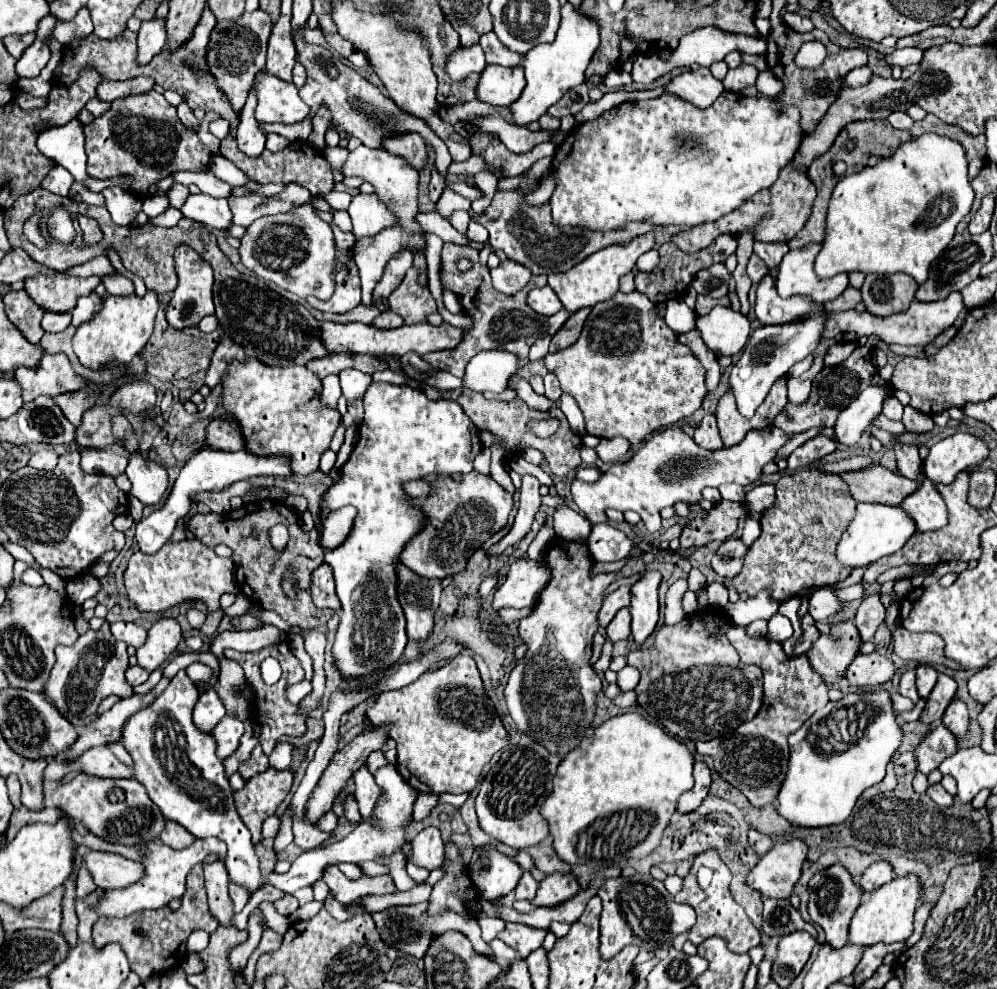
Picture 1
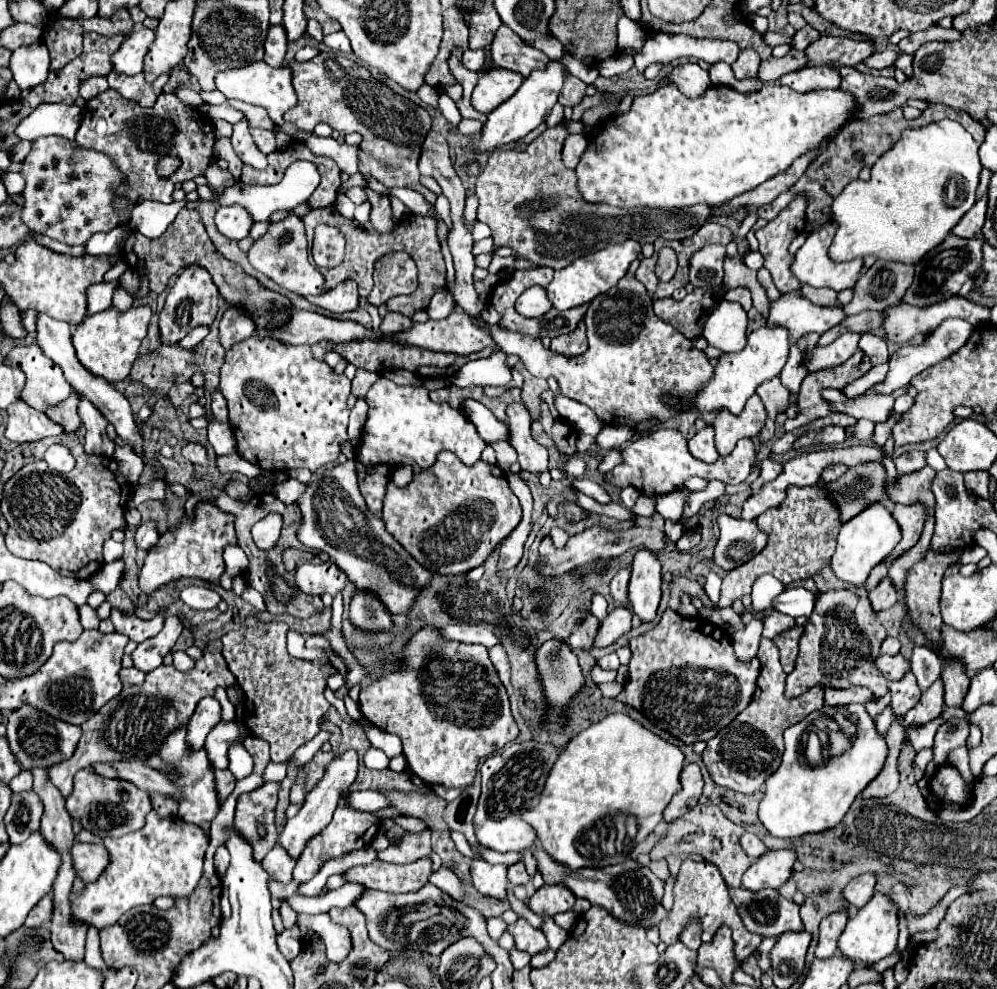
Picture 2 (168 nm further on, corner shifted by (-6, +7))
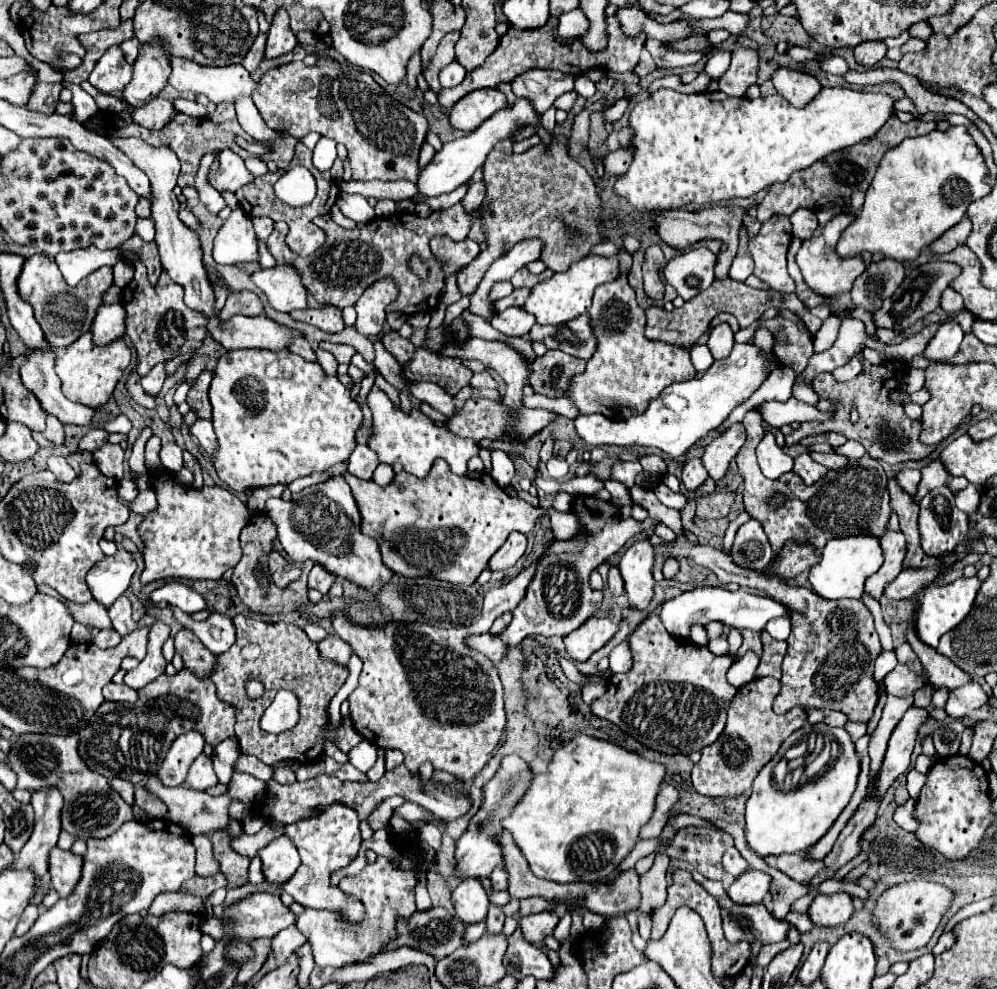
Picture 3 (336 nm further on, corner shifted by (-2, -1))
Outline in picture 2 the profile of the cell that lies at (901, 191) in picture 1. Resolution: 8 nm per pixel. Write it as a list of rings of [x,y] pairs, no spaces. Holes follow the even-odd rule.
[[[940,120],[926,128],[904,130],[902,138],[872,166],[872,178],[868,182],[856,178],[834,200],[832,214],[838,222],[838,230],[828,256],[834,262],[848,262],[854,258],[876,256],[886,262],[904,262],[916,266],[932,248],[944,242],[958,220],[972,208],[976,200],[976,188],[980,180],[980,158],[976,140],[954,120]]]

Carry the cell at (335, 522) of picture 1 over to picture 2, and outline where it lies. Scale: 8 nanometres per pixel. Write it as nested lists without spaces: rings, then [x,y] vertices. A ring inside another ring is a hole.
[[[354,460],[336,464],[320,478],[314,478],[304,496],[298,498],[298,504],[304,516],[298,538],[304,546],[326,552],[348,574],[356,588],[378,592],[392,614],[410,614],[418,594],[430,584],[434,574],[414,562],[414,558],[386,532],[382,518],[366,508],[356,484]]]

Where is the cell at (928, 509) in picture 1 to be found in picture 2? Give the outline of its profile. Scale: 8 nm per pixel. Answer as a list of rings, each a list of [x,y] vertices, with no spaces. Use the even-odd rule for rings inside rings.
[[[914,502],[914,504],[894,504],[892,506],[892,514],[894,518],[898,518],[902,530],[904,530],[904,536],[902,536],[902,542],[894,548],[894,554],[890,554],[886,558],[886,562],[894,562],[900,554],[904,554],[906,550],[910,550],[922,536],[922,530],[924,530],[924,522],[928,518],[926,514],[926,506],[920,504],[920,502]]]

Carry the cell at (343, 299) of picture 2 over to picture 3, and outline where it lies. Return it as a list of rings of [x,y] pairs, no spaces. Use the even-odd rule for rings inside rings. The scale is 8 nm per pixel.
[[[326,306],[322,310],[294,310],[290,314],[294,320],[298,322],[306,322],[306,324],[312,324],[328,334],[338,334],[344,330],[344,322],[342,322],[342,312],[338,308],[332,308],[332,306]]]

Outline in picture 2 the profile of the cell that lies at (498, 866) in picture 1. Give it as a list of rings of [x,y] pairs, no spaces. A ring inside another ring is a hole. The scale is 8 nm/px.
[[[474,856],[470,864],[472,884],[482,896],[494,896],[506,900],[508,888],[508,866],[506,864],[488,864],[486,860]]]

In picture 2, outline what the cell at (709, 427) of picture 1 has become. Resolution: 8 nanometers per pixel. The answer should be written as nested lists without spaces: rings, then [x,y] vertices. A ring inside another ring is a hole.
[[[706,424],[702,430],[698,430],[696,436],[688,440],[688,446],[690,446],[690,452],[696,458],[702,458],[704,462],[714,462],[720,456],[714,446],[714,426],[712,424]]]

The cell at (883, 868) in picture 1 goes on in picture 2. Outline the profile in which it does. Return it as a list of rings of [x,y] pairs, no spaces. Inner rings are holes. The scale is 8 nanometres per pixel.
[[[864,872],[860,876],[856,876],[846,888],[844,888],[844,898],[862,908],[874,894],[874,886],[876,886],[876,874],[874,872]]]

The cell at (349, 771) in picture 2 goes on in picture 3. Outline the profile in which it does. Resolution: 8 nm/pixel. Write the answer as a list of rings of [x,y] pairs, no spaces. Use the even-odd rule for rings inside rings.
[[[274,838],[268,846],[264,846],[258,856],[262,858],[262,872],[266,882],[282,884],[288,882],[298,870],[300,854],[290,846],[288,838]]]

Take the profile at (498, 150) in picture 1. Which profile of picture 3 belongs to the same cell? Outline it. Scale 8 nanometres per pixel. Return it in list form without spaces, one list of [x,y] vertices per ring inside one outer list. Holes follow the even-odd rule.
[[[456,30],[456,32],[450,32],[450,34],[446,34],[444,38],[442,38],[442,42],[438,44],[438,50],[436,50],[436,54],[430,58],[430,62],[426,64],[426,70],[422,70],[422,74],[424,74],[424,78],[426,78],[426,82],[430,84],[430,88],[438,94],[442,88],[438,86],[438,70],[442,70],[444,66],[448,66],[452,60],[454,60],[454,42],[456,42],[456,38],[460,36],[460,32]]]

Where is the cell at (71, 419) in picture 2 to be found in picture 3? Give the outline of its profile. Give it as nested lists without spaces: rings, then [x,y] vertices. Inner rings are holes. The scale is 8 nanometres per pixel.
[[[46,418],[46,430],[34,432],[32,436],[40,448],[60,446],[60,444],[64,444],[64,426],[62,426],[62,422],[58,422],[58,418]]]

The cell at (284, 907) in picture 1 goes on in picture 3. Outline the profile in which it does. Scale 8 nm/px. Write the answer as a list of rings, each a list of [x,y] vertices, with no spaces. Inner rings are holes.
[[[288,926],[286,930],[280,930],[274,936],[272,952],[278,960],[284,960],[284,958],[292,956],[304,942],[306,942],[306,938],[302,938],[302,932],[296,926]]]

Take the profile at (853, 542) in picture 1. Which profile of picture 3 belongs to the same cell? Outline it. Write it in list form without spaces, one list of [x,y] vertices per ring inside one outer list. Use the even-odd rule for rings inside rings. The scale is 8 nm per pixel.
[[[848,536],[830,540],[820,554],[820,560],[810,568],[810,588],[820,598],[840,600],[840,598],[860,598],[864,592],[864,582],[868,576],[878,572],[882,566],[880,540],[874,536]]]

